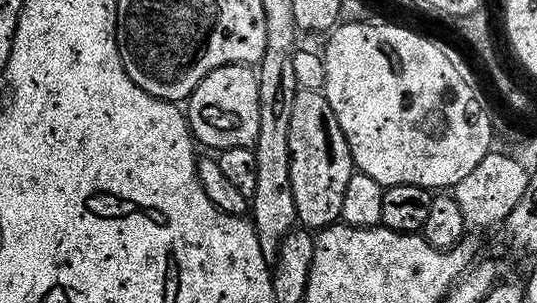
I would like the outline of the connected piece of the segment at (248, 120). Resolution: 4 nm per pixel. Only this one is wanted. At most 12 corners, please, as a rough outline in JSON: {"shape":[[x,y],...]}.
{"shape":[[226,65],[189,98],[191,132],[216,151],[258,143],[261,81]]}

